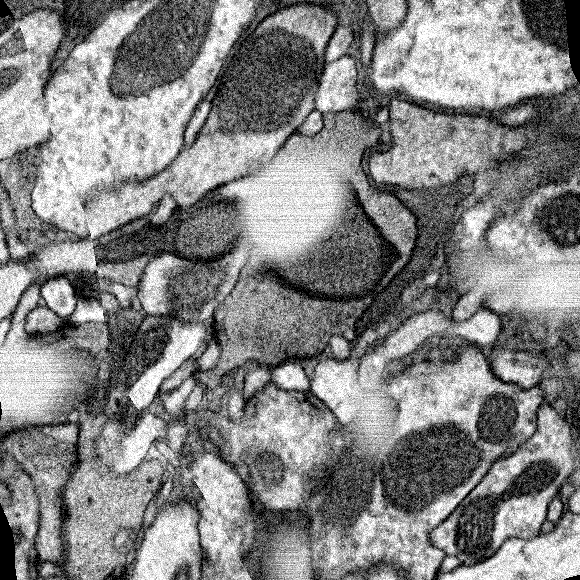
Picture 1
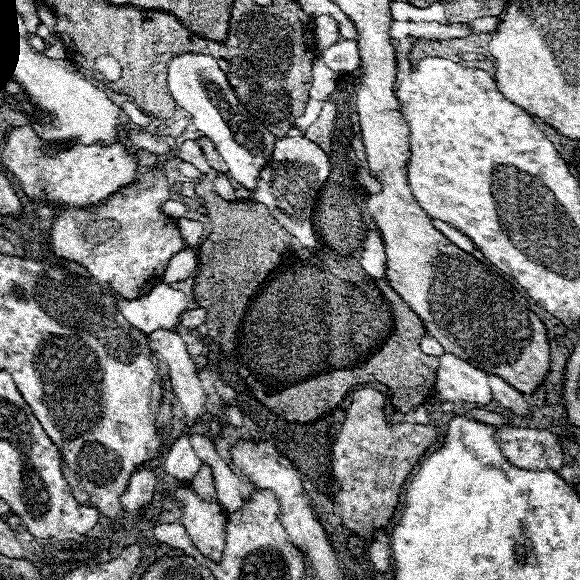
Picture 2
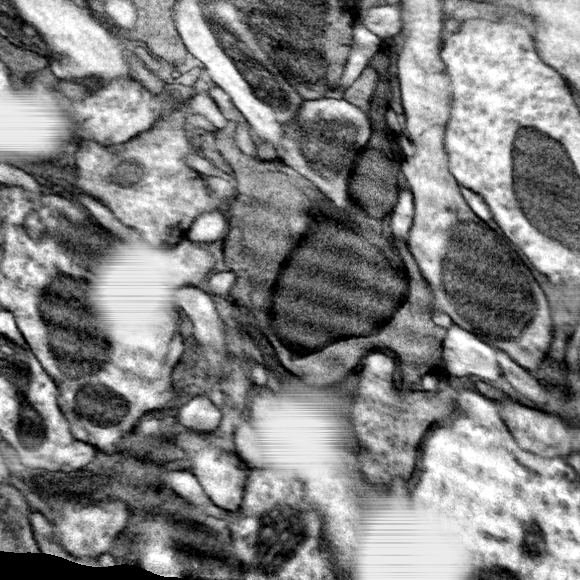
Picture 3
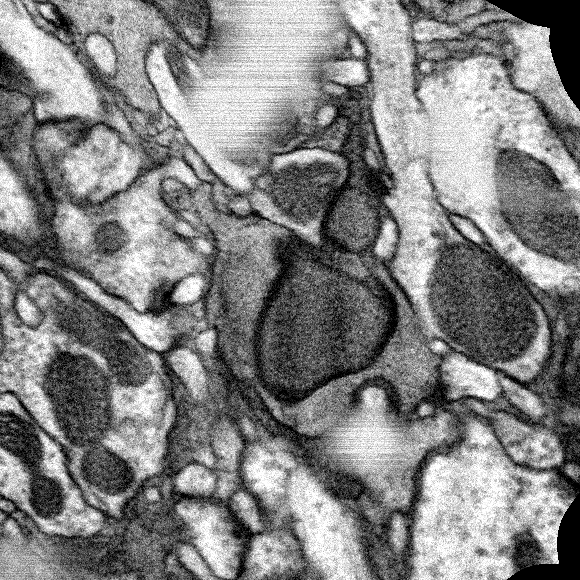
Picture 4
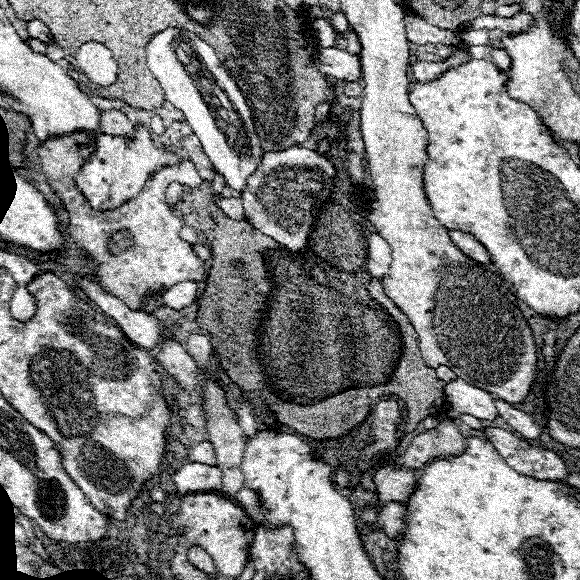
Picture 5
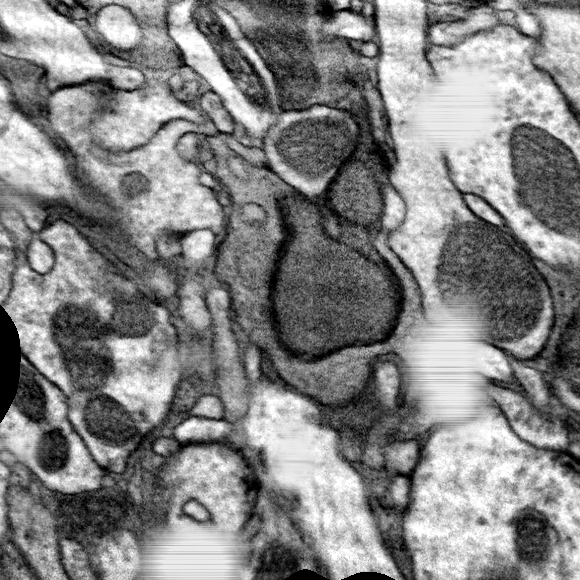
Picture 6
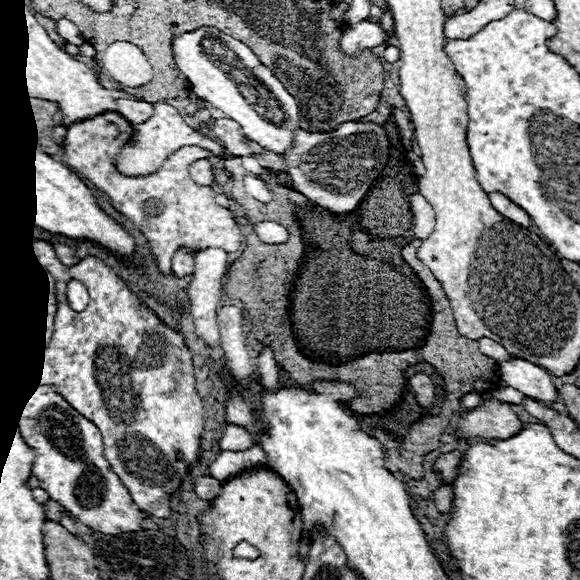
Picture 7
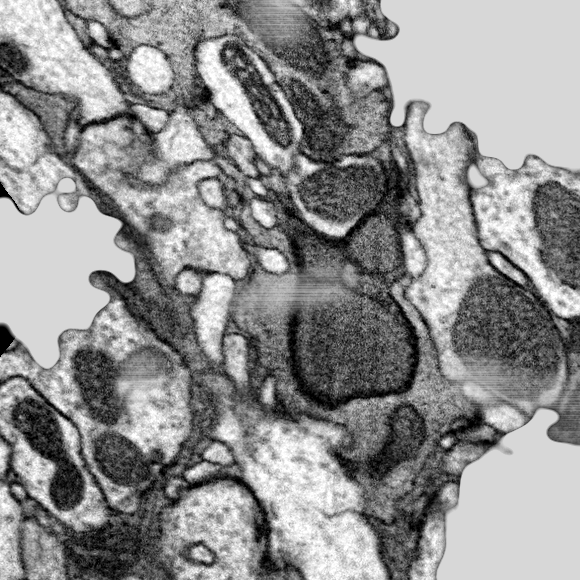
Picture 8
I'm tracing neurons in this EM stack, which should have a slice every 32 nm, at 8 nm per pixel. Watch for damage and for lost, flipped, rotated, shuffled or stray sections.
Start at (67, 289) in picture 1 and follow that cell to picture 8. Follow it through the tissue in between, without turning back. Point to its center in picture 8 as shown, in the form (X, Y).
(361, 78)

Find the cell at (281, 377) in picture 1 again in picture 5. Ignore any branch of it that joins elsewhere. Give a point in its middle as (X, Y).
(179, 296)

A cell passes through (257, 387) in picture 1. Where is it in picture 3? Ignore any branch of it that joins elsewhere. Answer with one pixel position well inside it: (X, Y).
(223, 191)

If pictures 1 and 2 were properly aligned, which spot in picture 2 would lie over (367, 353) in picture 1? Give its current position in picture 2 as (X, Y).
(181, 342)

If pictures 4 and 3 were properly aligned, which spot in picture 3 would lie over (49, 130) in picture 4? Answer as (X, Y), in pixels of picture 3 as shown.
(68, 84)

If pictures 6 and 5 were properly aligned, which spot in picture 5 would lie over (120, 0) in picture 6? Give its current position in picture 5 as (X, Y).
(98, 36)

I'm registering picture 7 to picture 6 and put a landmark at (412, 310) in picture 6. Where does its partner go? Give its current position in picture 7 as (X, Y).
(444, 321)

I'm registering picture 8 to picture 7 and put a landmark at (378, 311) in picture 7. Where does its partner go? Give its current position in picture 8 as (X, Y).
(365, 352)

